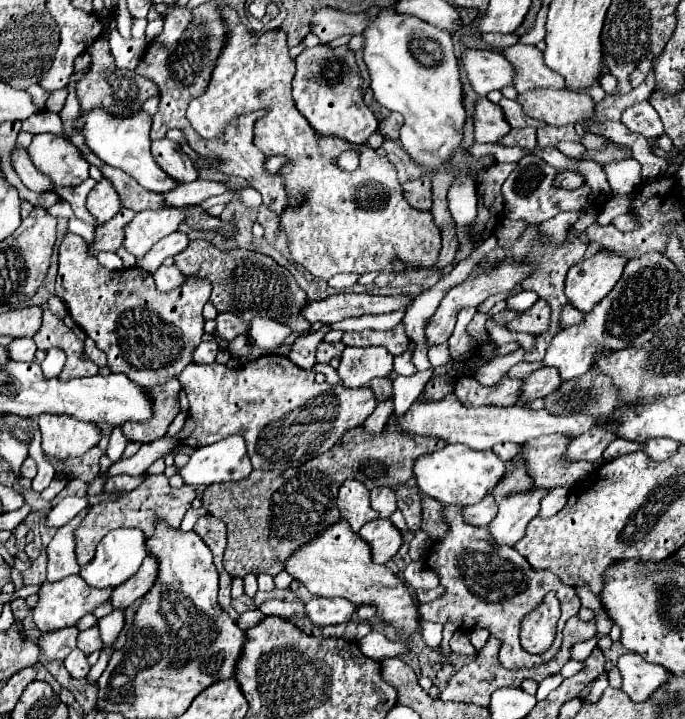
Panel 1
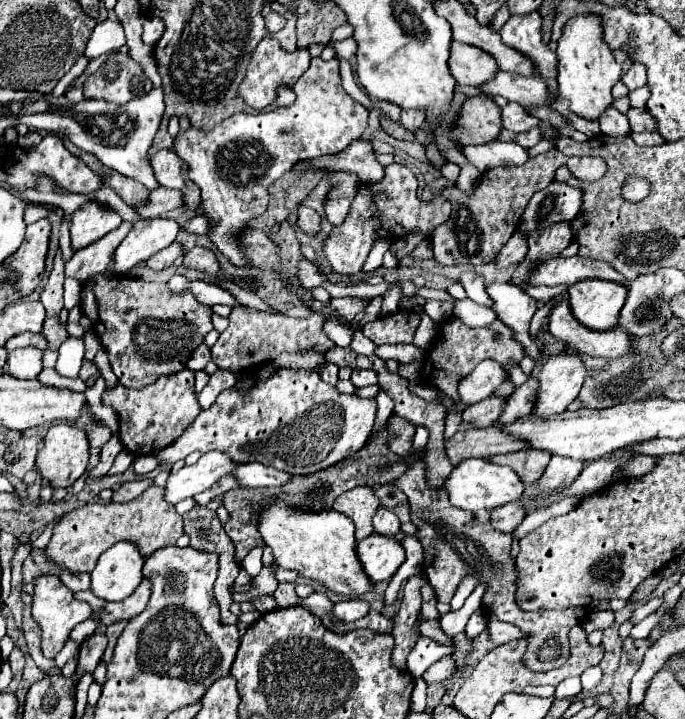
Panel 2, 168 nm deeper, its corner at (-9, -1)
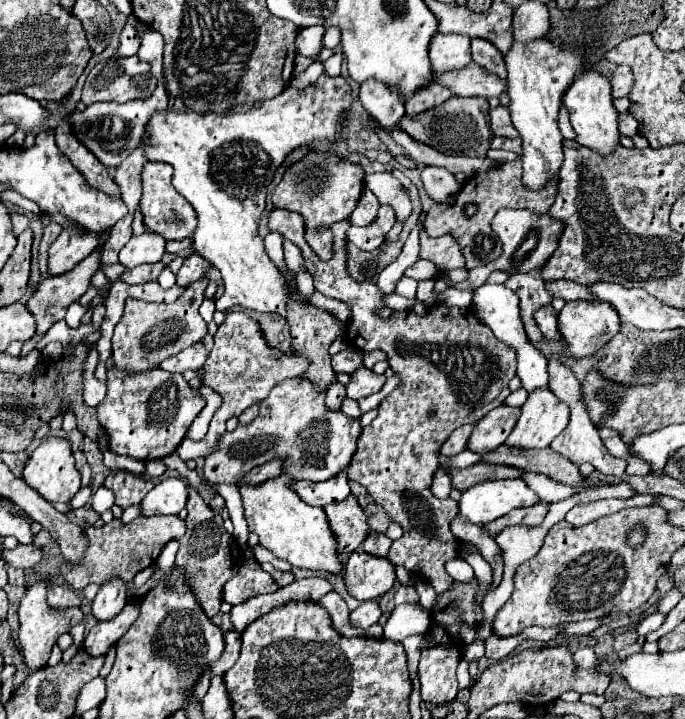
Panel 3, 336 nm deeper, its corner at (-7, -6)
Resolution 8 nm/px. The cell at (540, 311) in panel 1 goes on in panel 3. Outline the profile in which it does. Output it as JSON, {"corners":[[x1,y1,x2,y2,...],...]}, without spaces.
{"corners":[[273,209,267,221,269,231,275,231,283,237,287,237,291,243,295,243,301,249,301,255,305,259,307,271,315,279,315,289,327,297,341,299,351,307,351,317,347,321,347,339,349,335,353,337,355,347,363,347,363,351,383,351,387,353,387,361,391,371,399,377,399,385,381,401,379,405,379,415,373,419,371,425,361,429,361,437,357,439,357,451,351,459,351,465,347,467,347,477,351,481,361,483,367,493,385,509,391,521,399,523,403,527,403,537,393,541,389,549,389,561,393,565,401,563,405,569,411,569,411,573,421,573,437,593,443,593,451,587,451,577,445,571,445,563,449,559,463,559,463,551,459,547,459,541,449,529,451,519,457,515,457,503,453,499,441,501,431,493,431,481,435,471,439,469,439,449,445,443,445,439,455,431,457,427,465,423,477,423,483,419,491,409,499,407,505,397,511,393,509,391,509,381,515,377,517,369,517,359,515,353,511,351,509,345,501,343,485,323,481,323,471,309,459,309,459,307,447,307,443,303,435,303,427,309,425,315,415,315,411,309,405,311,393,311,387,319,379,317,377,311,383,309,381,289,375,283,357,283,351,279,347,273,347,229,351,223,339,221,333,227,335,235,335,253,333,259,323,263,307,245,305,241,305,223,301,215,289,213,283,209]]}

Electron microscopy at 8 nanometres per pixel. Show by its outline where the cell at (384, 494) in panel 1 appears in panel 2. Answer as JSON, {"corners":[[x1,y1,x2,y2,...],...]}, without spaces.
{"corners":[[377,510,377,514,373,516,373,526,377,534,385,534,385,536,395,536,401,528,399,518,393,514,393,510]]}

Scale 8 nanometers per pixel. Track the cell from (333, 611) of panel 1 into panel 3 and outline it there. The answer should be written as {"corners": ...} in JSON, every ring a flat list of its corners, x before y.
{"corners":[[365,601,349,615,351,625,361,627,361,629,369,629,371,625,379,621,379,617,381,617,381,607,377,601]]}

